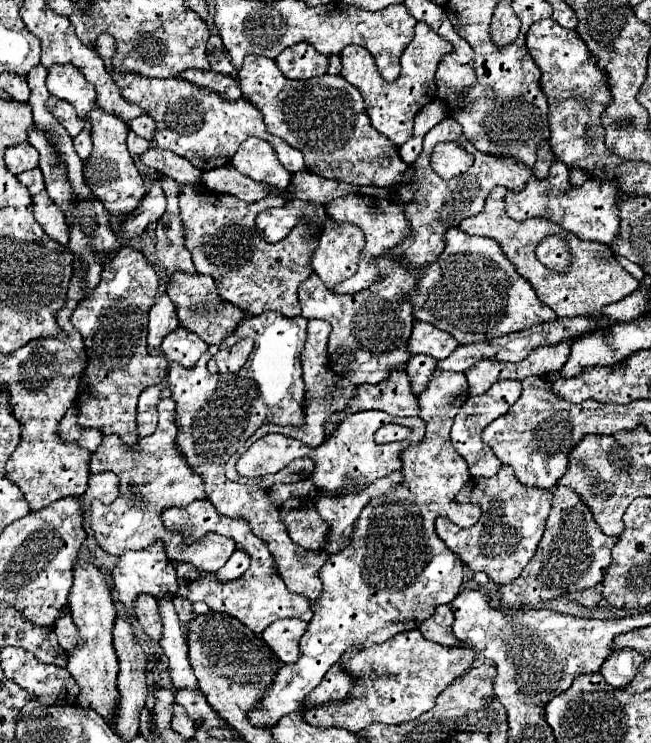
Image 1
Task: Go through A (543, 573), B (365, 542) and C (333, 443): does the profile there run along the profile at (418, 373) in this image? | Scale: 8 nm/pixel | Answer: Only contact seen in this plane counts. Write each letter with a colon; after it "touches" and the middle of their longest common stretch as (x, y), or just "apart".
A: apart
B: touches (428, 383)
C: apart

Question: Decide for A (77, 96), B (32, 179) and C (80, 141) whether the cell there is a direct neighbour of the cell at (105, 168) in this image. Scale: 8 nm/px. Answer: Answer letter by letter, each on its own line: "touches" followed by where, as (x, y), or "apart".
A: touches (89, 113)
B: apart
C: touches (91, 143)

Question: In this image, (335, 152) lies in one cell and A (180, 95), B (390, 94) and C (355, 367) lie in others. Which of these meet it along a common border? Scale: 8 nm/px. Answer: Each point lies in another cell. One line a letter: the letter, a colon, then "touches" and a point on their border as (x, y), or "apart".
A: touches (273, 133)
B: touches (366, 112)
C: touches (400, 178)

